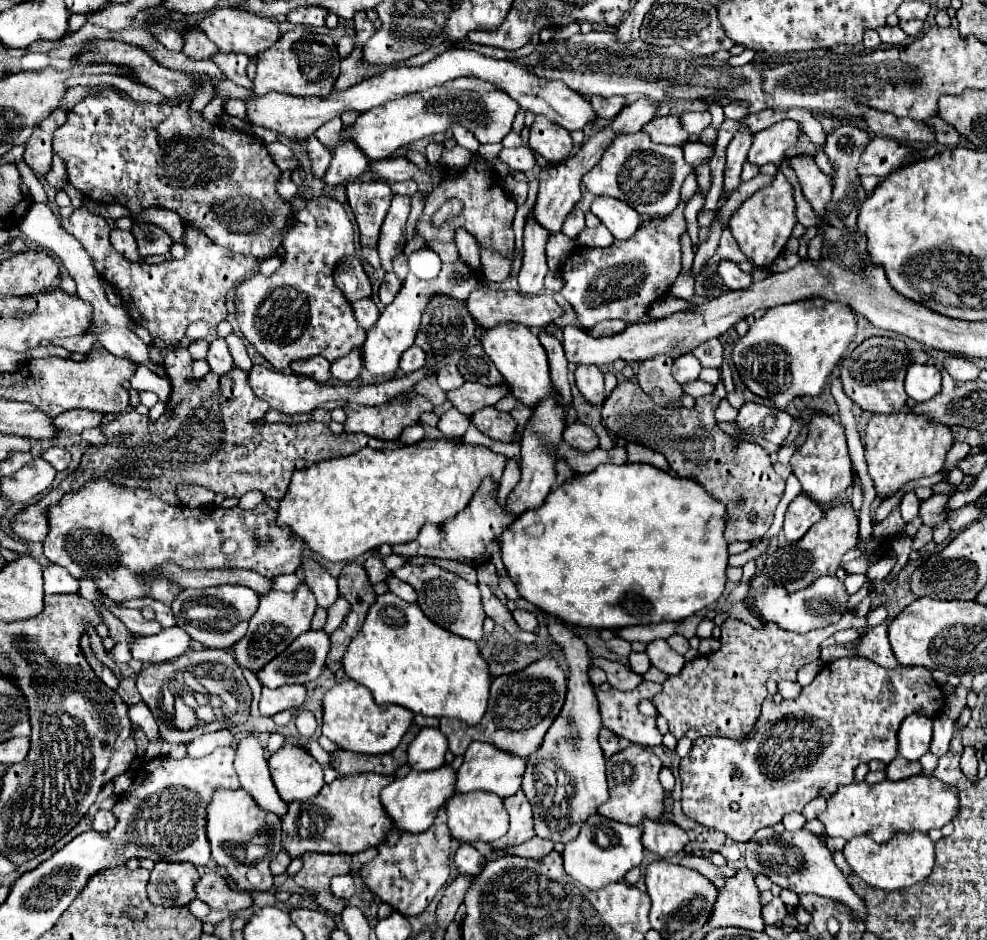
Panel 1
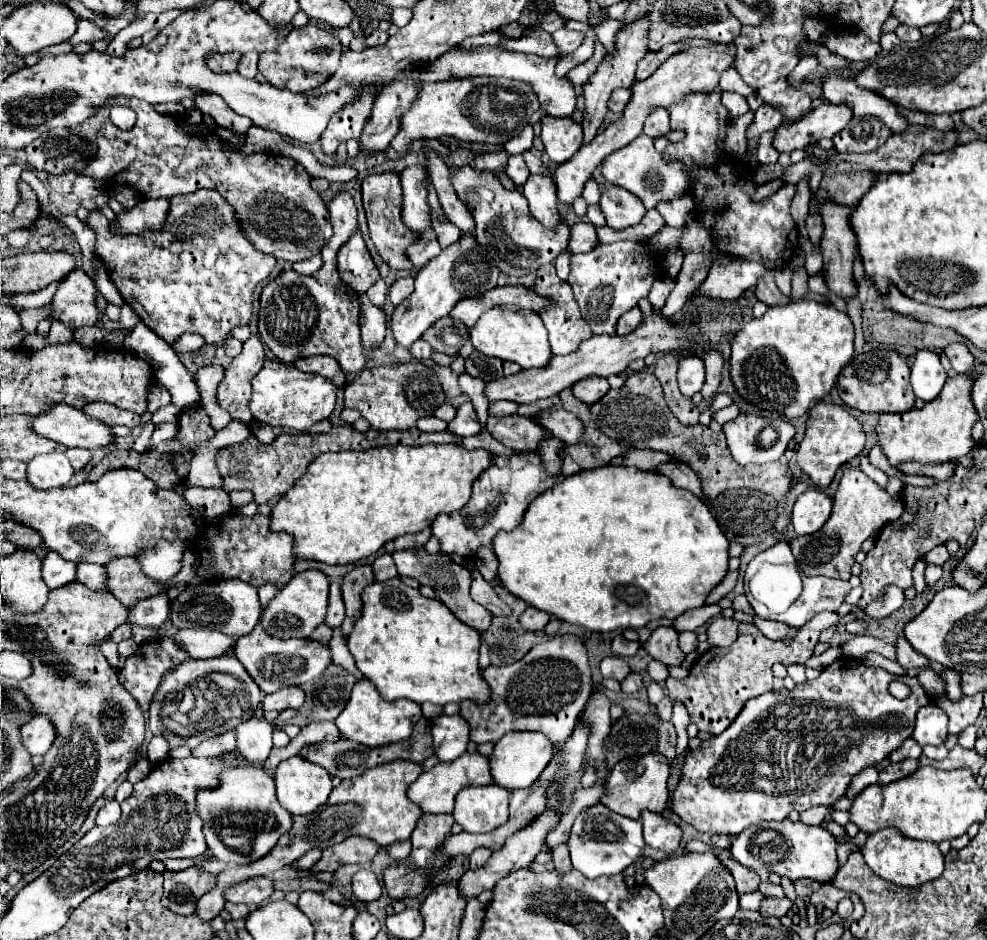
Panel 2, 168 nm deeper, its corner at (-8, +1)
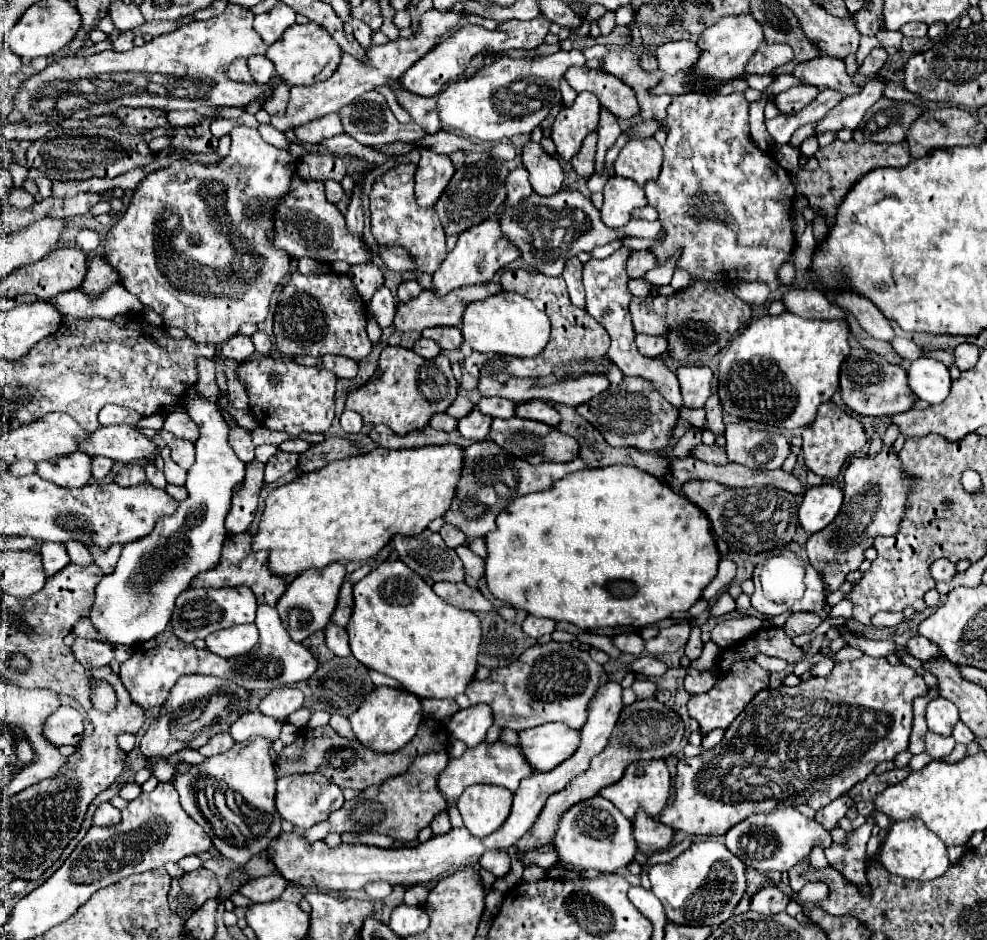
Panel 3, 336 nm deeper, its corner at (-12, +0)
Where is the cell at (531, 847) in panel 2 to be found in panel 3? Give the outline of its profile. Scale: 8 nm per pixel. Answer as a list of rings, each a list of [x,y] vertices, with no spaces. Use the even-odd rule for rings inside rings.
[[[636,700],[634,704],[624,706],[606,748],[598,756],[592,758],[590,768],[586,772],[578,774],[564,790],[560,790],[548,798],[548,802],[544,804],[542,812],[538,814],[534,826],[514,844],[514,846],[518,846],[514,856],[528,854],[536,848],[550,844],[562,814],[566,814],[566,810],[570,810],[574,804],[584,802],[588,798],[594,798],[600,792],[600,788],[618,782],[628,764],[638,762],[640,758],[642,760],[654,760],[654,758],[666,758],[666,756],[678,752],[682,734],[684,734],[684,722],[666,704],[660,704],[658,700]]]

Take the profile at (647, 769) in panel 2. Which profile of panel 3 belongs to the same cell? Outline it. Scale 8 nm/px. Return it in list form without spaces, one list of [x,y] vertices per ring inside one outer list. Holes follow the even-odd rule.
[[[640,760],[640,762],[630,764],[624,776],[616,784],[600,790],[600,796],[610,800],[630,820],[636,816],[638,808],[644,808],[646,814],[650,816],[658,816],[670,796],[670,774],[668,774],[666,762],[664,760]]]

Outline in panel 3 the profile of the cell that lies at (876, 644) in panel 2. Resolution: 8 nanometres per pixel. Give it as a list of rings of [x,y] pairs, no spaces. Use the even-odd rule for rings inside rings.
[[[914,636],[908,640],[906,644],[906,650],[910,656],[918,658],[918,660],[926,660],[926,658],[934,658],[934,656],[940,656],[940,650],[938,646],[934,646],[930,640],[922,638],[922,636]]]

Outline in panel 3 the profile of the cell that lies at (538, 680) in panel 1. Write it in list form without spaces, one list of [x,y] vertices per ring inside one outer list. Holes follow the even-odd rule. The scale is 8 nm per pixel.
[[[548,642],[540,646],[528,648],[518,662],[506,666],[506,668],[494,668],[486,680],[472,680],[466,688],[466,696],[472,704],[488,704],[492,708],[494,726],[498,728],[510,728],[510,730],[526,730],[548,722],[564,722],[572,730],[580,730],[582,722],[586,722],[586,706],[596,694],[596,690],[608,682],[608,676],[600,664],[596,664],[588,650],[574,648],[572,644],[560,644],[560,642]]]

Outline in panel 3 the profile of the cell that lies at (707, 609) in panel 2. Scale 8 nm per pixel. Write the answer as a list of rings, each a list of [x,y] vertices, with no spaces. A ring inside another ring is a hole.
[[[726,592],[726,594],[720,594],[720,596],[718,596],[718,600],[714,602],[714,606],[710,608],[710,616],[712,616],[712,618],[720,618],[722,614],[734,612],[734,608],[736,608],[736,604],[734,604],[734,600],[730,598],[730,594]]]

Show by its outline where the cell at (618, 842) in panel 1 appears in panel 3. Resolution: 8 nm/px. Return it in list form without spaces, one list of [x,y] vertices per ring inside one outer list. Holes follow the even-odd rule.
[[[594,796],[586,802],[580,802],[578,806],[572,806],[562,816],[552,844],[556,846],[558,858],[562,862],[568,862],[578,870],[594,868],[602,874],[616,872],[618,868],[628,866],[630,862],[634,862],[638,852],[632,822],[626,816],[622,816],[622,812],[614,808],[610,800],[604,800],[602,796]]]

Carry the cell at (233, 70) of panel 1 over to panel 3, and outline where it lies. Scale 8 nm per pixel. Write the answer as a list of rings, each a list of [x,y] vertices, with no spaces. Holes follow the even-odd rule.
[[[250,56],[248,66],[250,66],[250,74],[256,82],[266,84],[274,76],[274,64],[266,56]]]

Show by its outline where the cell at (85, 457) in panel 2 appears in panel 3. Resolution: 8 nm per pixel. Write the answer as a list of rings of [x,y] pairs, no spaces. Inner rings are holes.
[[[92,456],[92,478],[94,480],[102,480],[108,476],[110,468],[112,468],[112,460],[104,458],[104,456]]]

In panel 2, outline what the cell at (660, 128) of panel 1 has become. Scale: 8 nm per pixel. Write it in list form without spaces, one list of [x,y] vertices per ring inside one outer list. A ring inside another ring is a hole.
[[[654,109],[654,113],[650,113],[646,117],[644,133],[650,135],[650,137],[656,137],[656,135],[662,135],[662,133],[668,133],[668,131],[670,131],[668,111],[666,109]]]

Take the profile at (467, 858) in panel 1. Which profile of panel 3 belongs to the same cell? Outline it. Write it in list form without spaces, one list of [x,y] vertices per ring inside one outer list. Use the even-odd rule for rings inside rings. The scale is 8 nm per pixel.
[[[488,850],[480,858],[480,866],[500,878],[510,870],[510,856],[504,850]]]

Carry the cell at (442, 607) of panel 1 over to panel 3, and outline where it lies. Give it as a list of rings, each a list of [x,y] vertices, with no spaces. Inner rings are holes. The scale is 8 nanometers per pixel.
[[[424,530],[422,534],[416,536],[394,536],[392,544],[398,552],[398,558],[410,568],[414,570],[418,576],[422,578],[432,578],[434,582],[464,582],[464,566],[462,560],[458,558],[458,554],[454,550],[450,550],[444,540],[440,538],[440,534],[434,534],[430,530]]]

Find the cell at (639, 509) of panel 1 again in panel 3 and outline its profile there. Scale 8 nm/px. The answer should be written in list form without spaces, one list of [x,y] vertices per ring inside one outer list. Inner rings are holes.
[[[614,464],[606,468],[584,468],[574,474],[568,474],[564,480],[556,482],[552,490],[546,492],[534,492],[520,496],[512,500],[502,514],[496,518],[496,530],[486,536],[486,548],[488,548],[488,560],[486,560],[486,582],[490,592],[502,600],[508,602],[510,606],[522,608],[532,616],[538,618],[550,618],[550,620],[566,620],[576,624],[582,630],[592,630],[592,628],[614,628],[614,626],[634,626],[634,628],[644,628],[652,626],[664,618],[670,618],[674,612],[686,612],[690,610],[700,598],[702,590],[716,578],[718,574],[718,564],[720,564],[720,552],[712,534],[710,520],[702,508],[698,508],[694,502],[686,500],[678,492],[674,492],[668,484],[658,480],[656,476],[636,468],[636,466],[624,466],[624,464]]]

